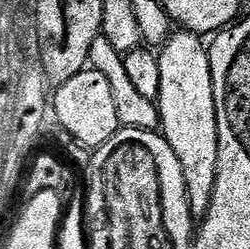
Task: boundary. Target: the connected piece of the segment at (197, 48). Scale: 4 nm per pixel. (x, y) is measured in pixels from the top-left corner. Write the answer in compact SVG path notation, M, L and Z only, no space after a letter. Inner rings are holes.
M179 30L167 39L158 53L161 90L157 103L161 134L169 142L173 154L177 154L177 162L181 162L187 201L191 207L191 216L195 218L202 218L211 205L213 186L217 182L219 153L211 54L208 45L199 40L202 39L196 33Z

